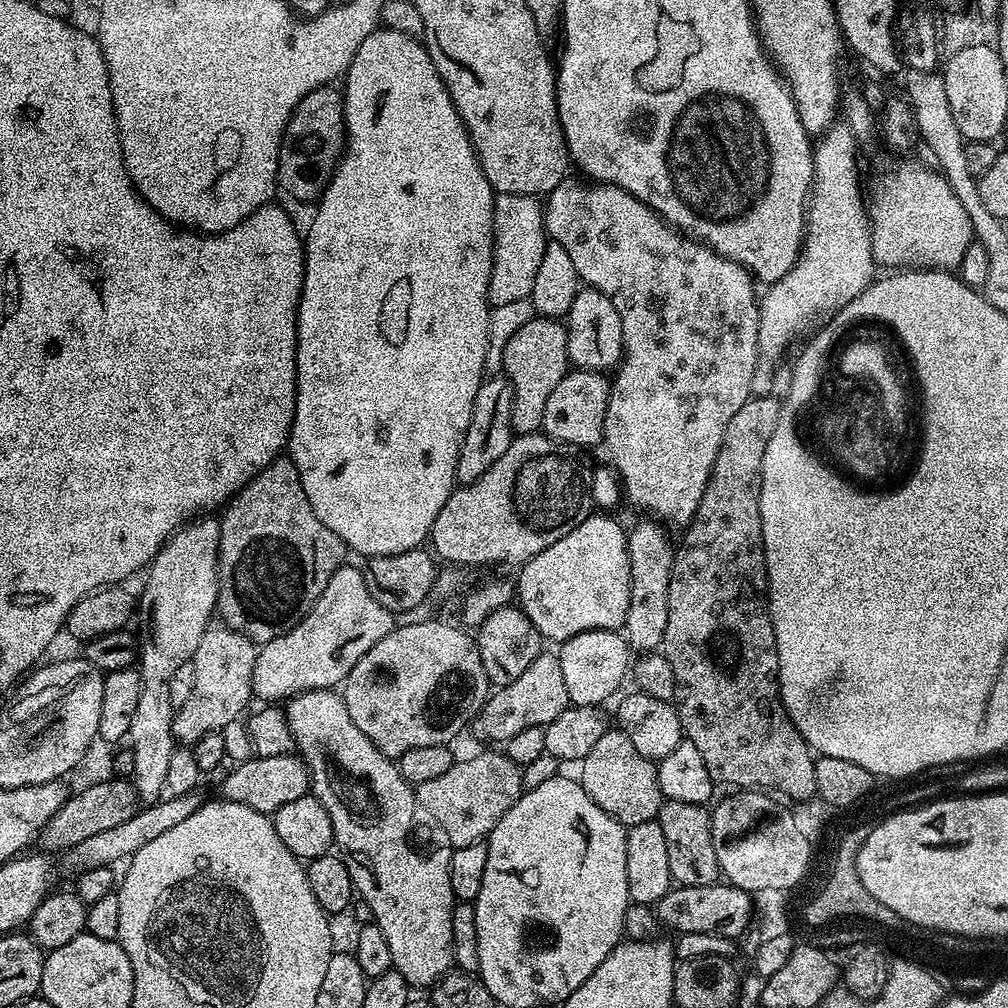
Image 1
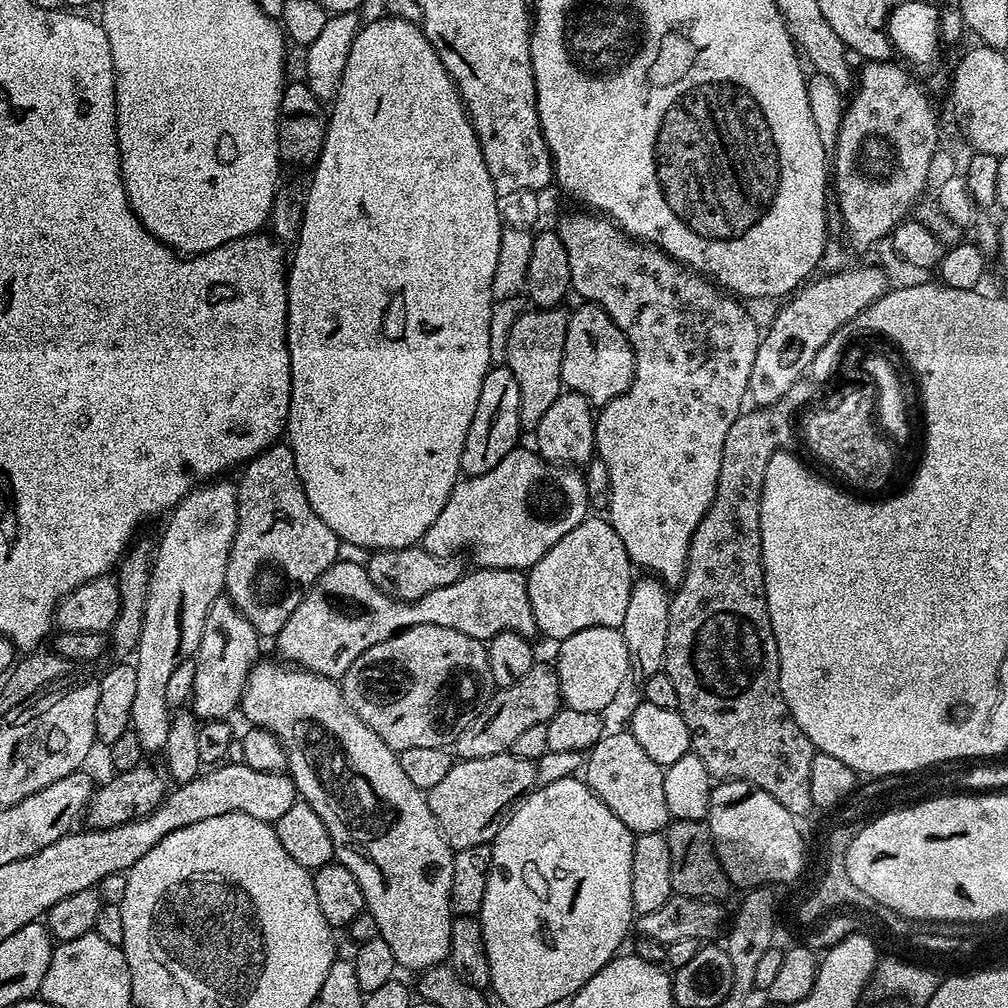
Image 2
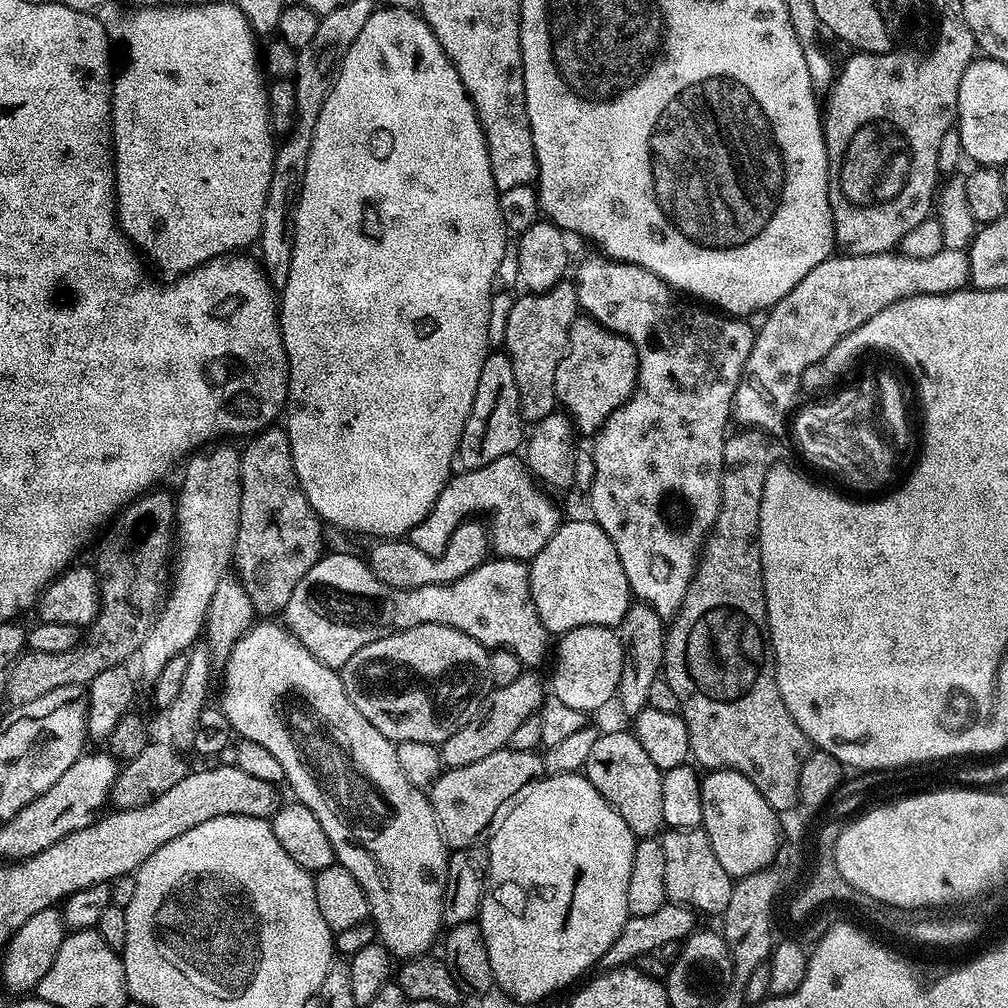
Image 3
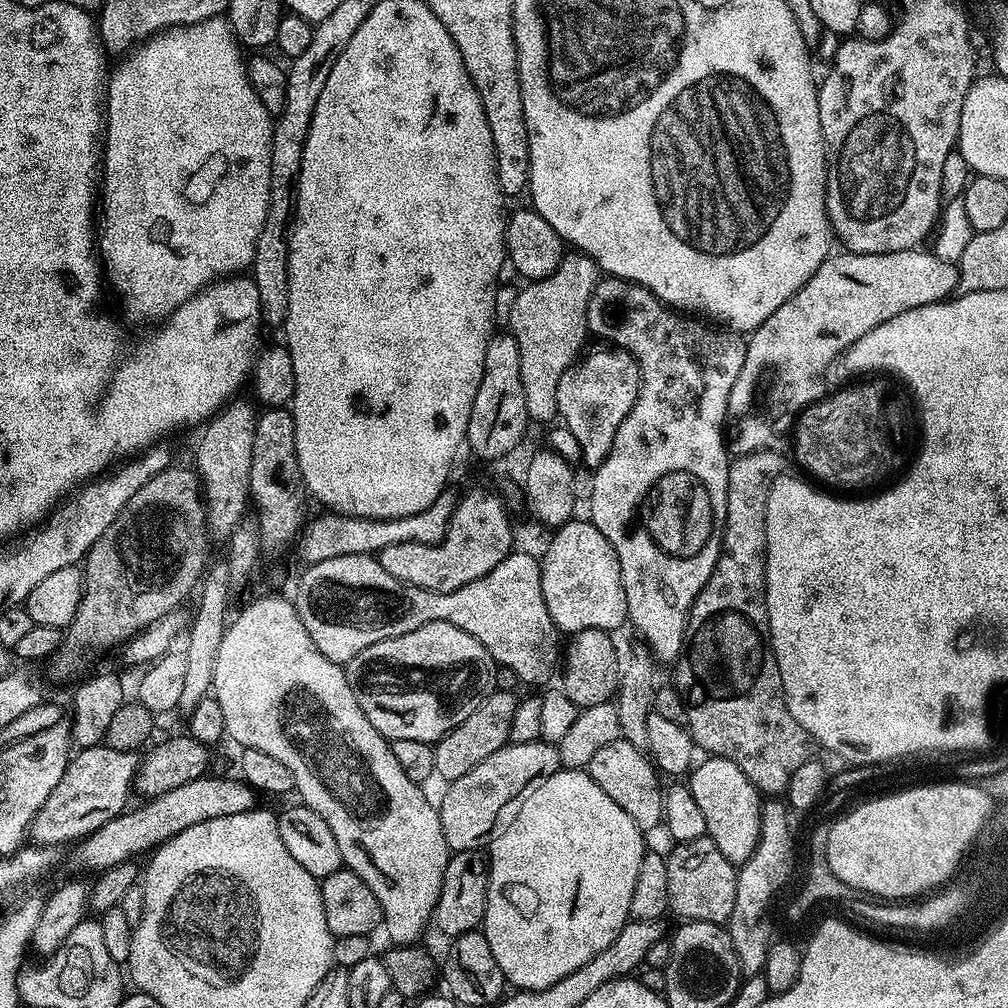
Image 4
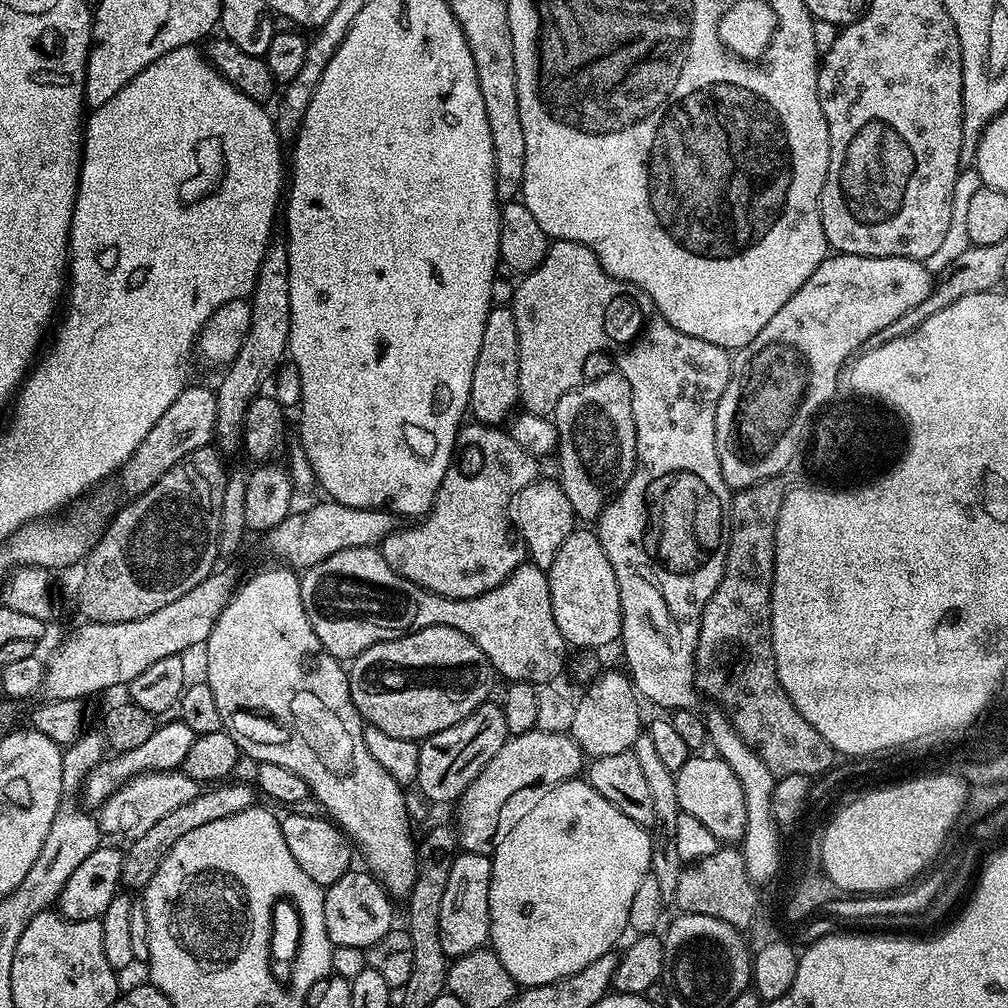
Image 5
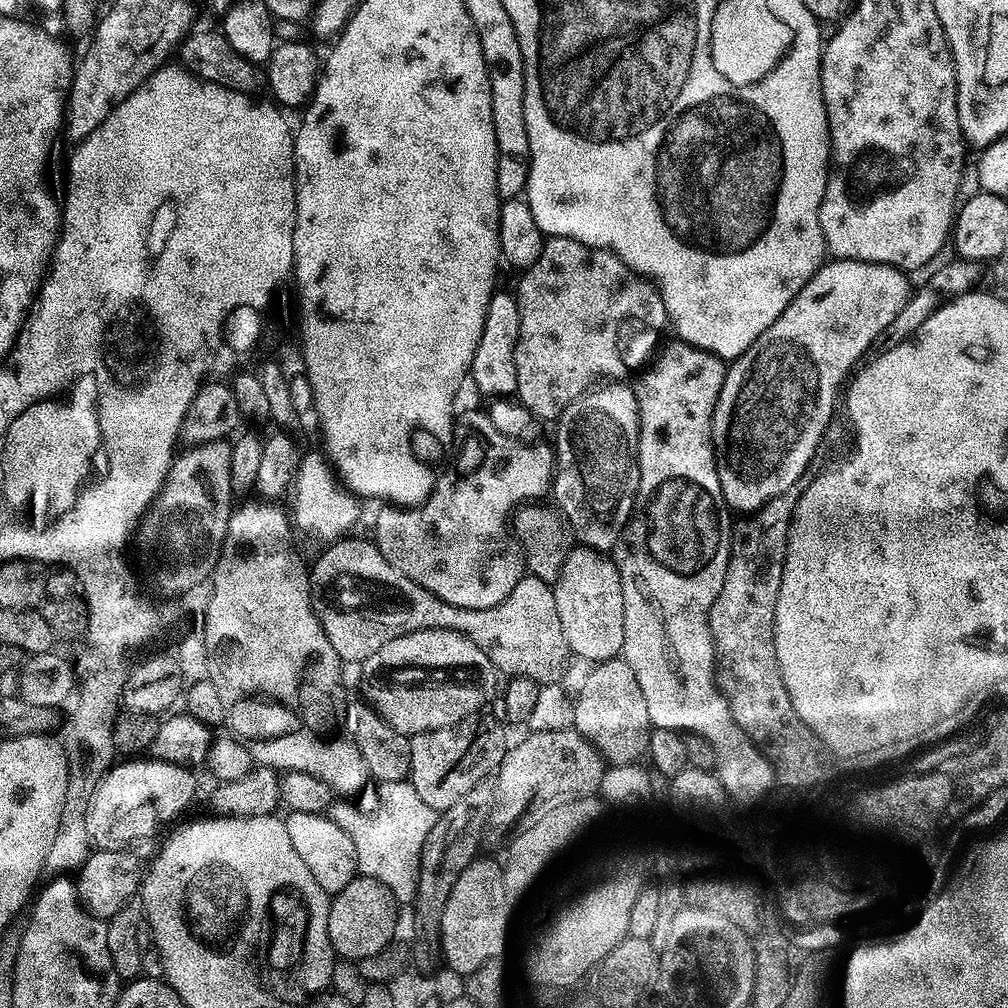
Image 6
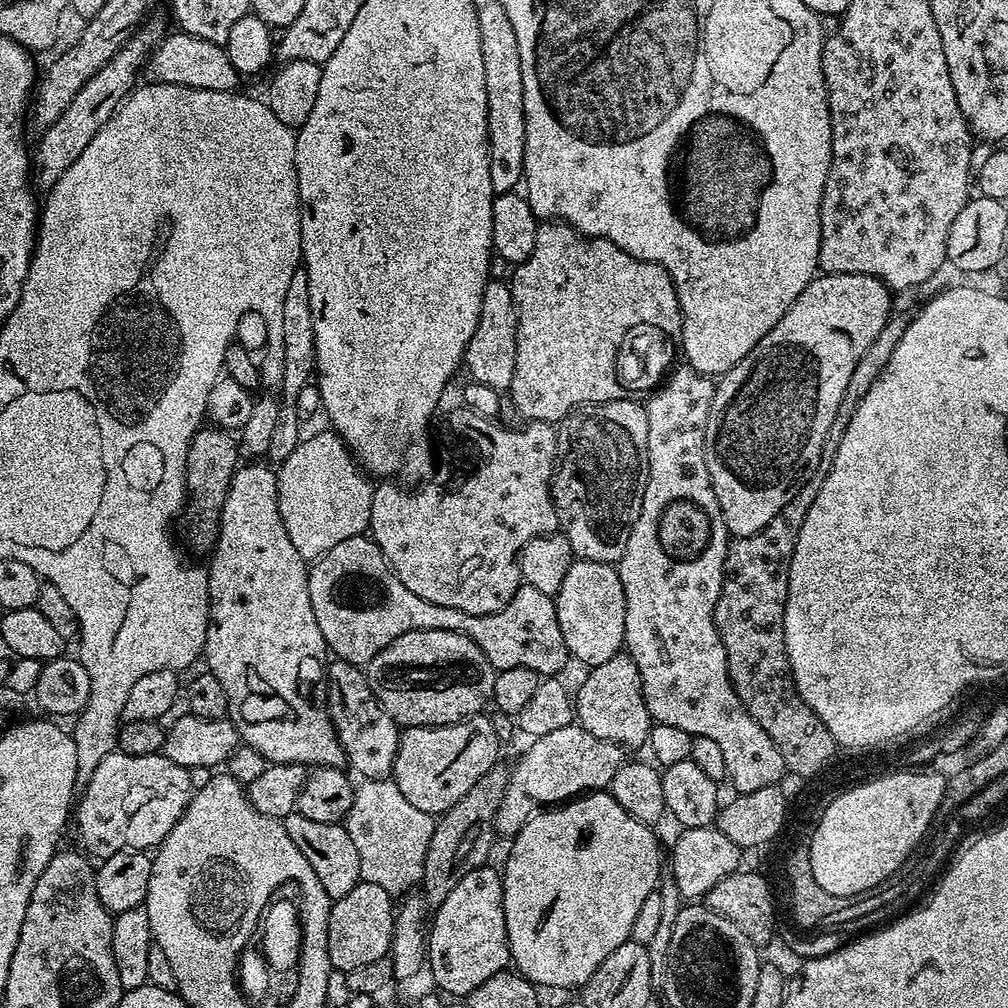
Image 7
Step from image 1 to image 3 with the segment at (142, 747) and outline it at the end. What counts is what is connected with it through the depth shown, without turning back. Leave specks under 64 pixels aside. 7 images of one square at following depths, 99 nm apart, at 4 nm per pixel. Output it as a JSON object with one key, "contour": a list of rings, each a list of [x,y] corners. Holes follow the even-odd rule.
{"contour":[[[220,442],[217,443],[215,446],[212,446],[217,446],[217,448],[209,447],[207,450],[197,451],[195,454],[189,455],[186,460],[186,463],[188,463],[188,465],[186,465],[184,468],[184,481],[182,481],[180,484],[180,496],[178,492],[178,560],[180,556],[180,573],[178,573],[177,576],[175,573],[174,585],[171,587],[170,593],[167,595],[160,615],[156,617],[156,621],[154,622],[154,626],[150,630],[150,634],[146,634],[146,642],[142,642],[142,646],[140,647],[140,651],[138,653],[138,661],[140,660],[140,672],[142,675],[145,676],[145,681],[148,682],[156,680],[158,678],[158,674],[162,674],[162,669],[166,666],[166,662],[170,662],[170,658],[174,658],[175,656],[187,653],[188,649],[201,639],[202,633],[205,631],[206,628],[210,598],[214,598],[214,590],[218,586],[218,581],[223,578],[223,576],[229,571],[230,565],[233,563],[234,557],[236,555],[238,522],[240,521],[240,507],[242,506],[242,482],[240,481],[241,449],[239,447],[231,448],[230,445],[224,443],[228,442]]]}

